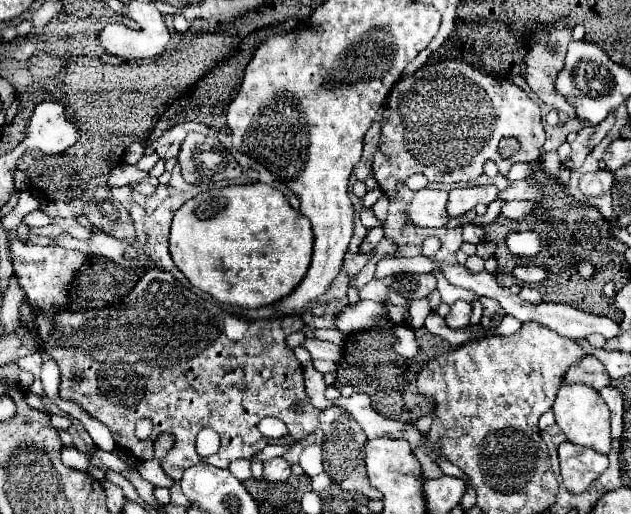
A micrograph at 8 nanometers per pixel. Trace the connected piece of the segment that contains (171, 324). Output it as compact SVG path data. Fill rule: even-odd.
M147 268L143 282L133 286L131 294L113 306L91 308L91 310L61 310L55 314L49 340L43 344L45 352L57 362L61 370L59 396L65 400L77 400L93 418L103 422L117 446L129 450L139 462L153 458L153 440L159 434L173 436L173 448L161 458L161 468L165 474L179 482L189 466L207 462L217 468L227 468L237 458L253 458L269 444L289 444L291 440L303 440L319 428L319 414L307 394L303 384L303 368L297 362L293 350L287 348L285 338L303 328L301 316L285 316L277 320L253 320L241 342L233 342L223 332L223 308L205 292L197 288L181 286L169 272L159 268ZM81 370L83 380L73 380L71 372ZM265 416L275 416L283 420L289 428L289 436L273 440L259 432L259 422ZM139 418L151 418L153 434L149 440L135 438L135 422ZM201 428L213 428L221 438L221 448L209 456L201 458L195 452L195 436Z

